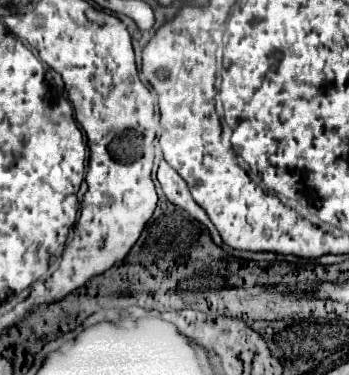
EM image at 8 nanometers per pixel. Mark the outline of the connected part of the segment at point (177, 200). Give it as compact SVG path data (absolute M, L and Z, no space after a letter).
M160 161L160 167L158 167L158 181L160 181L160 185L162 185L166 197L168 197L174 205L186 209L194 219L198 219L202 225L208 227L212 239L214 239L218 245L224 245L222 239L220 239L220 235L218 235L218 231L216 231L216 227L214 227L212 221L208 219L208 215L206 215L206 213L202 211L202 207L192 199L186 181L184 181L166 161Z

